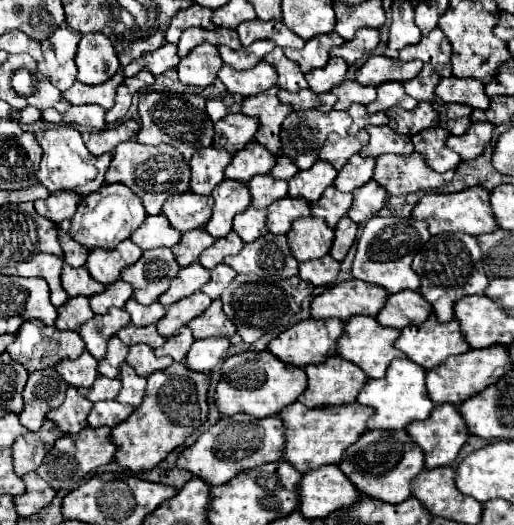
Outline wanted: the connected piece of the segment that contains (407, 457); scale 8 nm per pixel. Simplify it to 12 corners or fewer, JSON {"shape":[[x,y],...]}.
{"shape":[[367,430],[339,468],[367,496],[399,504],[425,468],[403,432]]}

